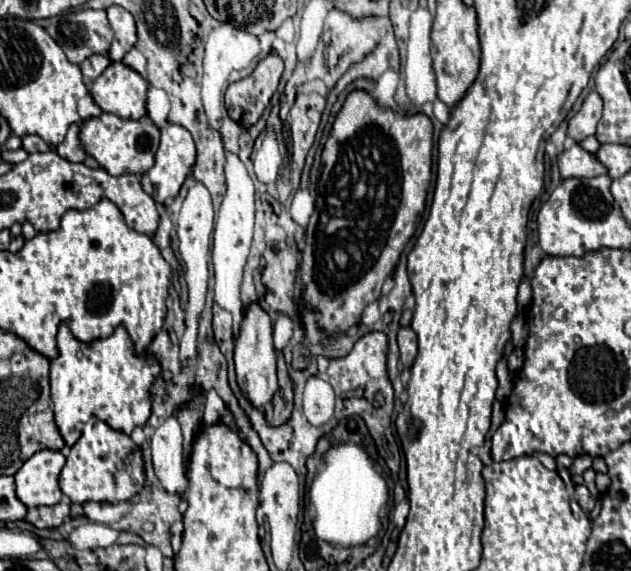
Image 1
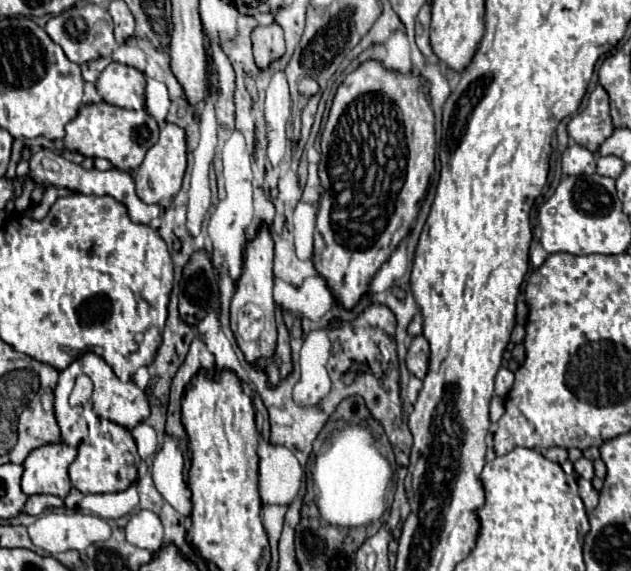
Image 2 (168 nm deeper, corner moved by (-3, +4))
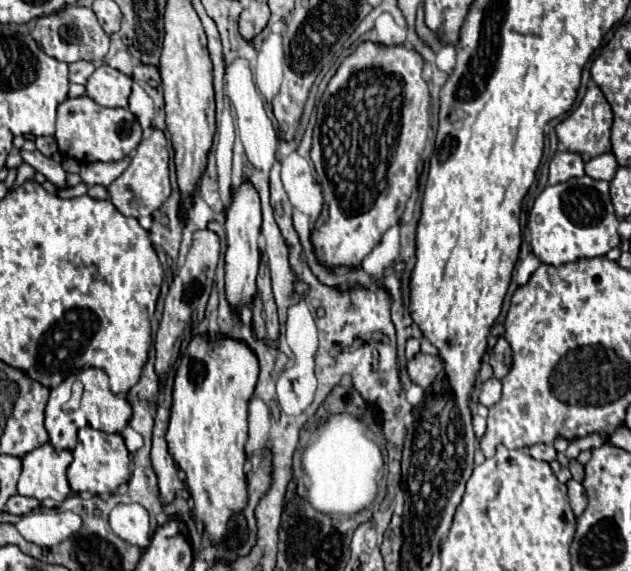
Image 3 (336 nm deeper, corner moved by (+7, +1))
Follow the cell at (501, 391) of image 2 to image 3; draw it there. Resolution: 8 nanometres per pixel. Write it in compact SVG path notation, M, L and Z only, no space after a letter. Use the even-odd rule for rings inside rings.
M491 378L491 380L483 382L481 394L479 394L479 402L489 408L495 402L499 402L499 398L501 398L501 382L497 378Z

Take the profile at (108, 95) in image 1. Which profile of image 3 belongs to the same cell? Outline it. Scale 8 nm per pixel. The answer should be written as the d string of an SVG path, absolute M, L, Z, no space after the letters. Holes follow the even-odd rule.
M103 64L87 80L87 96L101 106L127 108L133 80L119 70Z

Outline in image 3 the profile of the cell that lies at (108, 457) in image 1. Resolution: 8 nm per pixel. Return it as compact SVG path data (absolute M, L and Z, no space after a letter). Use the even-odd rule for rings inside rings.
M91 426L79 430L79 444L73 450L73 464L67 470L69 486L75 492L91 492L91 494L115 494L121 484L131 478L129 470L129 450L121 438L121 434L105 434Z

